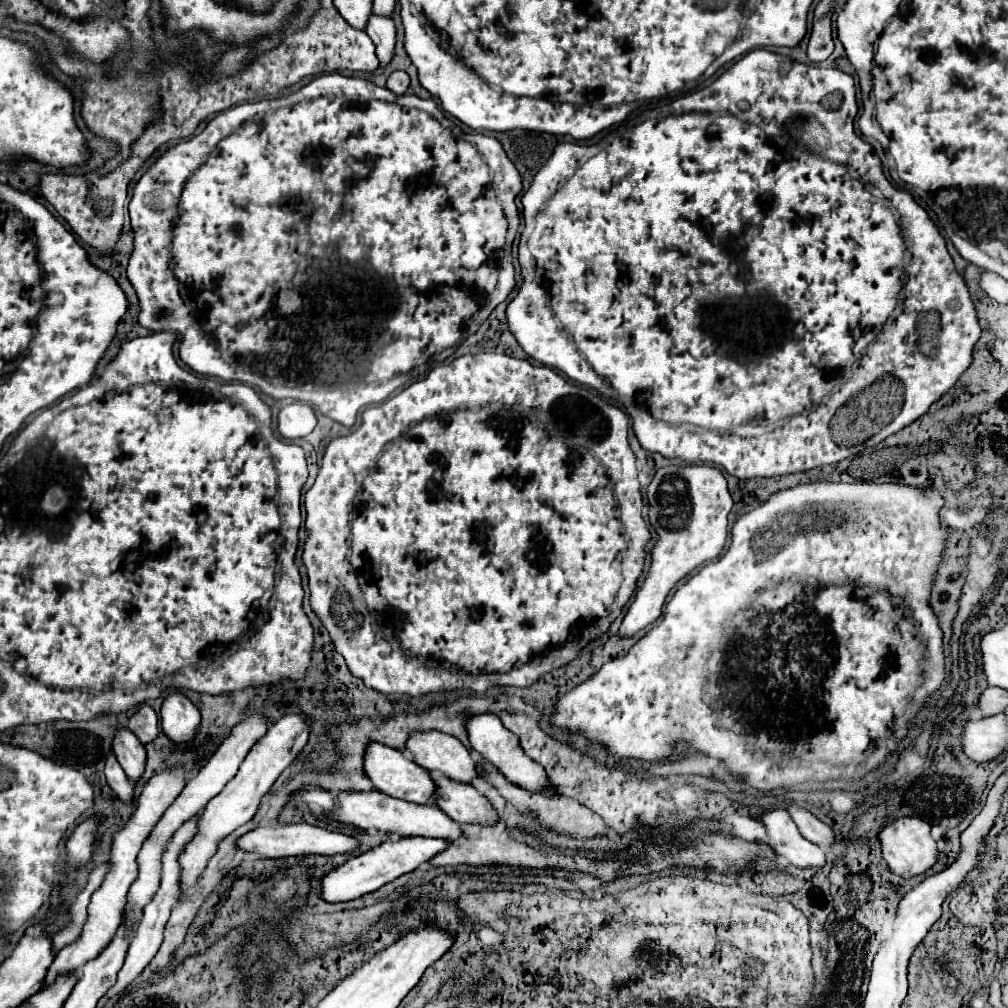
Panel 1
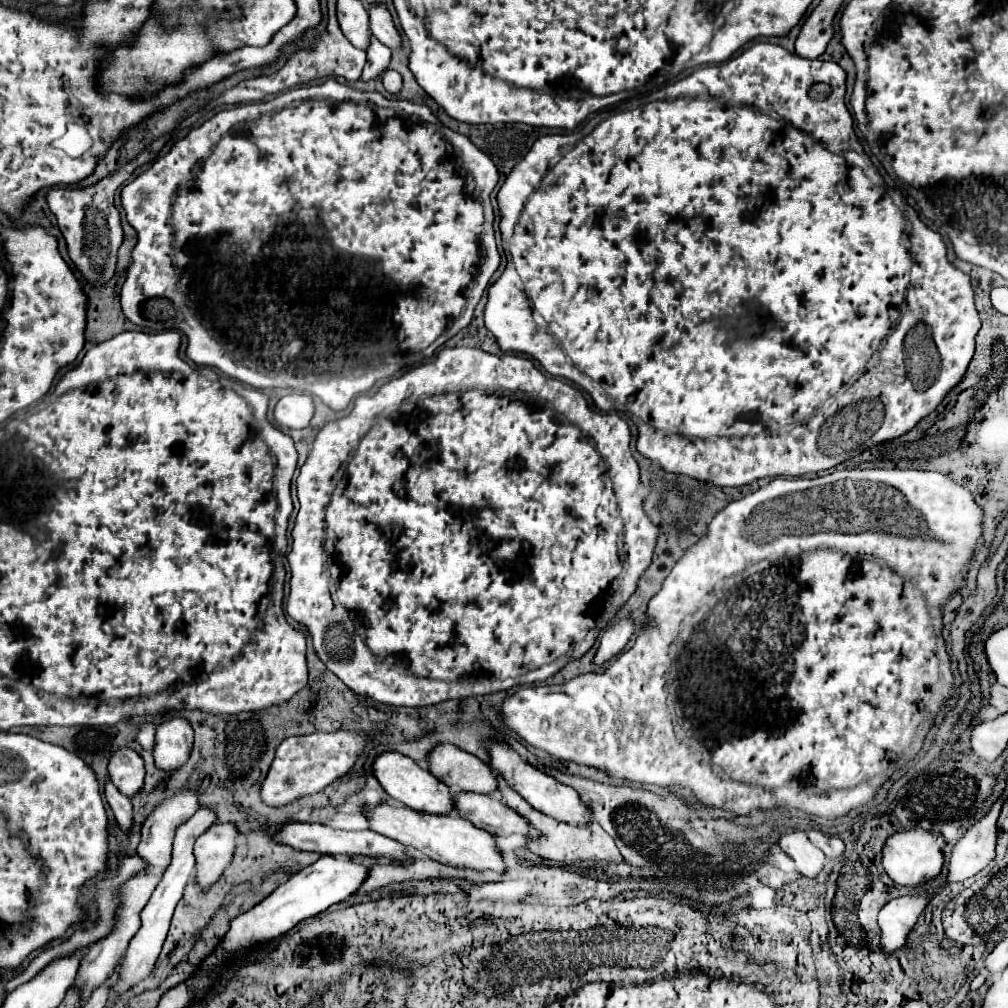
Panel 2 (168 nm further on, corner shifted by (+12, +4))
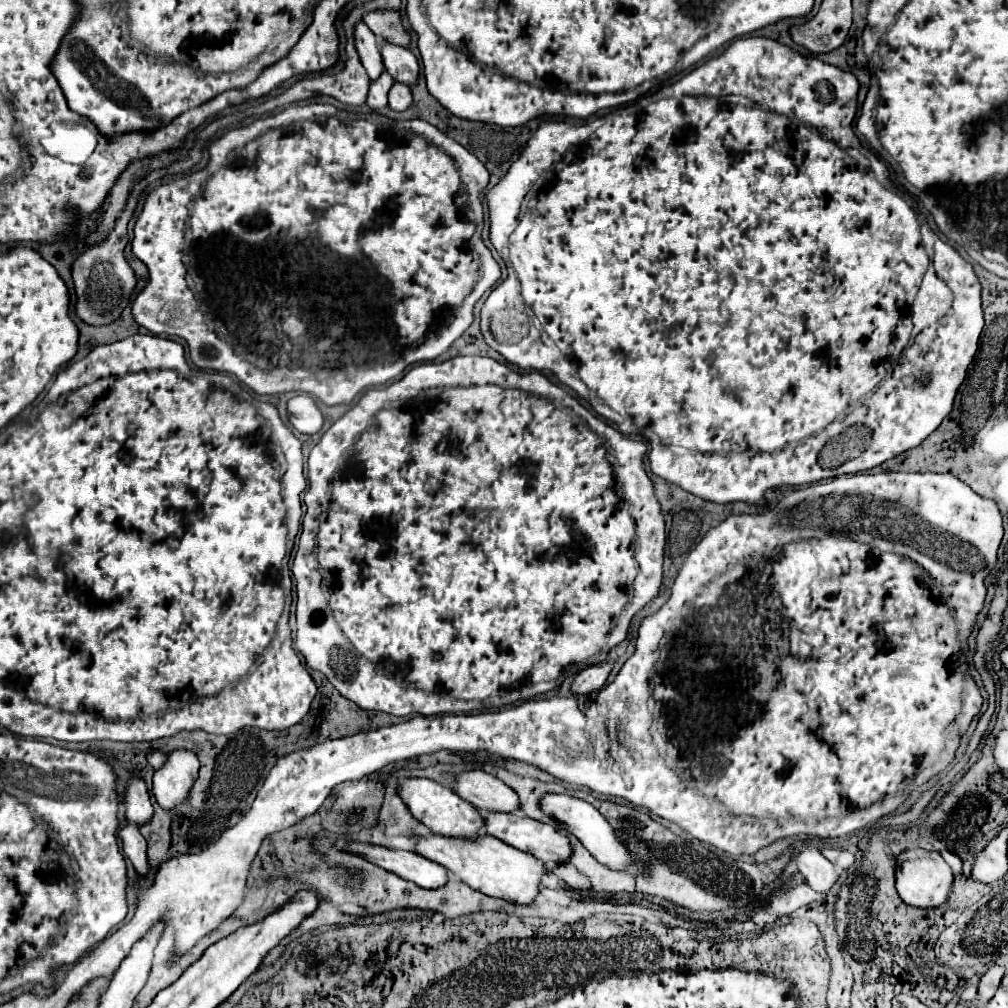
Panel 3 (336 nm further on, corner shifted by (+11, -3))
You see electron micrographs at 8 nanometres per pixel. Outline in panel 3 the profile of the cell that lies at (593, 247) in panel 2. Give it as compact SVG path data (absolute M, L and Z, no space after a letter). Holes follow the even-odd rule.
M742 37L742 39L736 39L736 41L732 41L732 43L730 43L730 45L728 45L728 47L726 47L726 49L724 49L724 53L720 53L720 55L716 55L716 57L712 57L712 59L710 59L710 61L706 61L706 63L702 63L702 65L698 65L698 67L696 67L696 69L694 69L694 71L690 71L690 73L688 73L688 75L686 75L686 77L682 77L682 79L680 79L680 80L679 80L679 81L678 81L678 82L676 82L676 83L674 83L674 84L672 84L672 85L668 85L668 86L664 86L664 87L662 87L662 88L660 88L660 89L658 89L658 90L657 90L657 91L656 91L656 92L654 92L654 93L653 93L653 94L652 94L652 93L650 93L650 94L647 94L647 95L645 95L645 96L643 96L643 97L642 97L642 98L640 98L640 99L639 99L639 100L638 100L638 105L626 105L626 107L620 107L620 109L614 109L614 111L612 111L612 113L608 113L608 115L606 115L606 116L603 116L603 117L599 117L599 118L595 118L595 119L594 119L594 120L592 120L592 121L591 121L591 122L590 122L590 123L589 123L589 122L586 122L586 123L584 123L584 124L583 124L583 125L581 125L581 124L578 124L578 125L574 125L574 123L568 123L568 121L556 121L556 120L550 120L550 119L548 119L548 120L545 120L545 121L542 121L542 123L540 123L540 127L538 127L538 129L536 129L536 131L534 131L534 135L532 135L532 137L530 137L530 141L528 141L528 145L526 145L526 147L524 147L524 149L522 149L522 153L520 153L520 157L518 157L518 161L514 161L514 163L513 163L513 164L512 164L512 165L510 165L510 169L508 169L508 173L506 173L506 175L504 175L504 177L502 177L502 181L498 181L498 183L496 183L496 185L494 185L494 187L492 187L492 189L490 189L490 191L488 191L488 193L486 193L486 195L484 195L484 199L486 199L486 203L488 203L488 211L490 211L490 243L492 243L492 245L494 245L494 247L496 247L496 251L498 251L498 255L500 255L500 257L502 257L502 259L504 259L504 261L505 261L505 263L506 263L506 266L507 266L507 270L508 270L508 277L507 277L507 279L506 279L506 280L504 280L504 281L503 281L503 282L502 282L502 283L501 283L501 284L499 284L499 285L498 285L498 286L497 286L497 287L496 287L496 288L494 288L494 289L493 289L493 291L492 291L492 292L491 292L491 293L490 293L490 295L488 295L488 299L486 299L486 301L484 301L484 307L482 307L482 313L480 313L480 329L482 329L482 335L483 335L483 337L484 337L484 341L485 341L485 342L486 342L486 343L488 343L488 345L490 345L490 347L492 347L492 349L494 349L494 351L497 351L497 352L498 352L498 353L500 353L500 355L502 355L502 357L504 357L504 359L506 359L506 361L510 361L510 363L514 363L514 365L518 365L518 367L520 367L520 369L526 369L526 371L550 371L550 373L554 373L554 375L556 375L556 377L558 377L558 379L560 379L560 382L561 382L561 383L562 383L562 384L563 384L563 385L565 385L565 386L568 386L568 387L569 387L569 388L570 388L570 389L572 389L572 390L573 390L573 392L574 392L574 393L575 393L575 394L576 394L576 393L578 393L578 395L580 395L580 397L582 397L582 399L586 399L586 401L588 401L588 403L590 403L590 405L592 405L592 407L594 407L594 411L596 411L596 413L598 413L598 415L602 415L602 417L604 417L604 419L610 419L610 421L612 421L612 423L614 423L614 424L615 424L615 425L618 425L618 430L619 430L619 431L622 431L622 433L636 433L636 435L638 435L638 433L640 433L640 432L642 432L642 431L644 431L644 430L645 430L645 429L646 429L646 427L652 427L652 429L654 429L654 433L658 433L658 435L654 435L654 433L652 433L652 431L650 431L650 429L646 429L646 433L640 433L640 437L646 437L646 439L648 439L648 441L650 441L650 447L652 447L652 451L650 451L650 465L652 465L652 473L654 473L654 475L658 475L658 477L662 477L662 479L666 479L666 481L668 481L668 483L676 483L676 485L680 485L680 487L682 487L682 489L684 489L684 491L688 491L688 493L692 493L692 495L696 495L696 497L702 497L702 499L706 499L706 501L712 501L712 503L722 503L722 505L724 505L724 503L734 503L734 501L744 501L744 503L750 503L750 505L758 505L758 507L762 507L762 505L766 505L766 491L768 491L768 489L778 489L778 487L784 487L784 485L792 485L792 487L796 487L796 485L810 485L810 483L816 483L816 481L820 481L820 479L830 479L830 477L838 477L838 475L846 475L846 473L858 473L858 471L868 471L868 469L874 469L874 467L878 467L878 465L882 465L882 463L884 463L884 461L888 461L888 459L892 459L892 457L898 457L898 455L900 455L900 453L904 453L904 451L908 451L908 449L912 449L912 447L918 447L918 445L920 445L920 443L922 443L922 441L924 441L924 439L926 439L926 437L928 437L928 435L930 435L930 433L932 433L932 431L934 431L934 429L936 429L936 427L938 427L938 425L940 425L940 423L942 423L942 419L944 419L944 417L946 417L946 415L948 415L948 413L950 413L950 411L952 411L952 409L953 409L953 403L954 403L954 398L955 398L955 397L956 397L956 394L957 394L957 392L958 392L958 389L959 389L959 387L960 387L960 385L961 385L961 384L962 384L962 383L963 383L963 381L964 381L964 379L965 379L965 377L966 377L966 375L967 375L967 372L968 372L968 369L969 369L969 368L970 368L970 366L971 366L971 365L972 365L972 363L973 363L973 361L974 361L974 359L975 359L975 356L976 356L976 352L977 352L977 351L978 351L978 348L979 348L979 339L980 339L980 334L981 334L981 332L982 332L982 330L983 330L983 327L984 327L984 325L985 325L985 322L984 322L984 315L983 315L983 310L982 310L982 303L981 303L981 285L980 285L980 281L978 281L978 277L976 277L976 273L974 273L974 269L972 269L972 265L970 265L970 263L968 263L968 261L964 261L964 259L962 259L962 257L960 257L960 253L958 253L958 251L956 251L956 249L952 249L952 247L950 247L950 245L948 245L948 243L944 243L944 241L940 241L940 239L938 239L938 241L936 241L936 245L934 245L934 249L936 249L936 257L934 257L934 258L933 258L933 259L932 259L932 262L931 262L931 259L930 259L930 257L929 257L929 256L928 256L928 253L926 253L926 250L931 250L931 249L933 249L933 246L927 246L927 245L925 245L925 244L924 244L924 242L923 242L923 241L922 241L922 235L920 235L920 234L921 234L921 229L924 229L924 224L928 224L928 223L927 223L927 221L926 221L926 219L925 219L925 216L924 216L924 215L923 215L923 214L922 214L922 213L921 213L921 212L920 212L920 211L919 211L919 209L918 209L918 206L917 206L917 204L916 204L916 202L915 202L915 201L914 201L914 200L913 200L913 199L912 199L912 198L911 198L911 197L910 197L910 195L908 195L908 194L907 194L907 193L905 193L905 192L902 192L902 191L900 191L900 190L899 190L899 189L897 189L897 188L896 188L896 187L895 187L895 185L894 185L894 184L893 184L893 182L892 182L892 181L891 181L891 180L889 180L889 175L890 175L890 173L889 173L889 170L888 170L888 168L887 168L887 166L886 166L886 165L885 165L885 164L884 164L884 163L883 163L883 162L882 162L882 161L880 161L880 160L879 160L879 159L877 159L877 158L876 158L876 155L875 155L875 154L874 154L874 153L872 153L872 152L870 152L870 149L869 149L869 148L867 148L867 147L863 147L863 146L862 146L862 145L860 145L860 141L858 141L858 137L856 137L856 135L854 135L854 131L852 131L852 121L854 121L854 115L856 115L856 105L858 105L858 89L860 89L860 83L858 83L858 79L856 79L856 77L854 77L854 75L852 75L852 73L848 73L848 71L842 71L842 69L838 69L838 67L834 67L834 65L828 65L828 63L824 63L824 61L820 61L820 59L818 59L818 57L814 57L814 55L802 55L802 53L798 53L798 51L794 51L794 49L790 49L790 47L786 47L786 45L782 45L782 43L778 43L778 41L774 41L774 39L770 39L770 37ZM672 95L674 95L674 97L680 97L680 99L675 99L675 98L673 98L673 97L672 97ZM684 95L710 95L710 97L684 97ZM717 97L720 97L720 99L719 99L719 98L717 98ZM722 97L723 97L723 98L722 98ZM747 97L748 97L748 98L747 98ZM656 98L657 98L657 100L653 100L653 99L656 99ZM715 98L716 98L716 99L717 99L717 100L718 100L718 101L715 101ZM749 99L750 99L750 100L749 100ZM751 101L754 101L754 103L752 103L752 102L751 102ZM790 117L794 117L794 121L790 121ZM808 125L812 125L812 127L814 127L814 129L816 129L816 131L812 131L812 127L808 127ZM676 137L678 137L678 139L676 139ZM578 143L580 143L580 145L578 145ZM672 143L674 143L674 145L672 145ZM670 145L672 145L672 147L670 147ZM678 145L680 145L680 147L678 147ZM848 147L858 147L858 149L855 149L855 148L850 148L850 149L848 149ZM846 149L848 149L848 150L847 150L847 152L848 152L848 153L846 153ZM849 153L850 153L850 154L849 154ZM851 153L852 153L852 154L851 154ZM853 153L854 153L854 154L853 154ZM692 155L694 155L694 157L692 157ZM850 156L851 156L851 157L850 157ZM650 157L654 157L654 165L658 165L658 169L650 169ZM854 158L855 158L855 159L854 159ZM684 159L686 159L686 161L684 161ZM856 160L857 160L857 161L856 161ZM678 161L680 161L680 163L682 163L682 165L678 165ZM700 161L702 161L702 163L700 163ZM858 161L861 161L861 162L862 162L862 163L858 163ZM550 165L552 165L552 166L551 166L551 167L550 167ZM614 165L622 165L622 169L614 169ZM634 165L638 165L638 169L634 169ZM548 167L550 167L550 168L549 168L549 169L548 169ZM870 170L871 170L871 171L870 171ZM872 172L873 172L873 173L872 173ZM540 173L542 173L542 174L541 174L541 176L540 176ZM650 173L658 173L658 177L650 177ZM874 175L875 175L875 177L874 177ZM876 178L877 178L877 179L876 179ZM536 179L537 179L537 181L536 181ZM682 179L684 179L684 183L682 183ZM640 181L646 181L646 185L638 185L638 183L640 183ZM654 181L662 181L662 185L654 185ZM666 189L668 189L668 191L666 191ZM676 189L678 189L678 193L676 193ZM888 189L889 189L889 190L891 190L891 191L888 191ZM672 191L674 191L674 195L672 195L672 197L670 197L670 193L672 193ZM892 191L894 191L894 192L896 192L896 193L897 193L897 194L898 194L898 195L900 195L900 196L904 196L904 197L898 197L898 195L896 195L896 193L892 193ZM526 193L527 193L527 195L526 195ZM524 197L525 197L525 198L524 198ZM668 197L670 197L670 199L668 199ZM902 198L903 198L903 199L902 199ZM522 199L524 199L524 200L523 200L523 202L522 202ZM904 200L905 200L905 201L904 201ZM520 205L521 205L521 207L520 207ZM912 210L913 210L913 211L912 211ZM914 212L915 212L915 213L914 213ZM518 213L519 213L519 215L518 215ZM916 217L917 217L917 219L916 219ZM918 221L919 221L919 223L918 223ZM514 225L517 225L517 226L516 226L516 228L515 228L515 229L514 229ZM921 227L922 227L922 228L921 228ZM512 231L513 231L513 232L512 232ZM600 237L604 237L604 239L600 239ZM928 248L929 248L929 249L928 249ZM930 263L931 263L931 264L930 264ZM928 267L929 267L929 268L928 268ZM926 269L928 269L928 270L927 270L927 272L926 272ZM930 269L932 269L932 271L934 271L934 275L936 275L936 277L940 277L940 279L942 279L942 281L944 281L944 283L946 283L946 287L948 287L948 289L950 289L950 290L951 290L951 291L952 291L952 293L954 293L954 299L953 299L953 300L952 300L952 306L951 306L951 307L950 307L950 309L949 309L949 310L948 310L948 311L947 311L947 313L946 313L946 317L942 317L942 319L940 319L940 321L938 321L938 323L932 323L932 325L928 325L928 327L930 327L930 329L925 329L925 328L927 328L927 327L924 327L924 329L920 329L920 331L916 331L916 325L914 325L914 321L912 321L912 307L914 307L914 301L916 301L916 297L918 297L918 293L922 293L922 283L924 283L924 281L926 281L926 275L928 275L928 271L930 271ZM924 273L925 273L925 275L924 275ZM922 277L923 277L923 280L922 280ZM920 283L921 283L921 286L920 286ZM918 287L920 287L920 288L919 288L919 291L918 291ZM882 289L884 289L884 291L882 291ZM916 291L918 291L918 293L917 293L917 295L916 295ZM914 297L915 297L915 299L914 299ZM582 299L584 299L584 301L582 301ZM912 301L913 301L913 304L912 304ZM910 307L911 307L911 313L910 313ZM910 316L911 316L911 319L908 319L908 317L910 317ZM530 320L531 320L531 321L530 321ZM912 322L913 322L913 325L914 325L914 327L913 327L913 331L912 331ZM568 327L570 327L570 329L568 329ZM922 330L924 330L924 331L922 331ZM917 334L918 334L918 335L917 335ZM540 335L541 335L541 336L540 336ZM910 335L912 335L912 337L913 337L913 338L915 338L915 337L916 337L916 339L914 339L914 340L910 340ZM540 337L541 337L541 338L542 338L542 337L543 337L543 338L542 338L542 339L540 339ZM908 341L910 341L910 343L909 343L909 345L908 345ZM906 345L908 345L908 347L906 347ZM904 347L906 347L906 349L904 349ZM559 349L560 349L560 350L559 350ZM776 349L778 349L778 351L776 351ZM902 351L904 351L904 355L902 355L902 354L901 354L901 356L902 356L902 361L900 361L900 365L898 365L898 359L900 359L900 358L901 358L901 357L900 357L900 353L902 353ZM774 353L776 353L776 355L774 355ZM896 365L898 365L898 367L896 367ZM894 367L896 367L896 369L894 369ZM888 371L890 371L890 377L886 377L886 381L882 381L882 379L884 379L884 375L886 375L886 373L888 373ZM582 381L584 381L584 383L586 383L586 385L588 385L588 387L590 387L590 389L592 389L592 391L590 391L590 389L586 389L586 385L584 385L584 383L582 383ZM880 381L882 381L882 383L880 383ZM878 383L880 383L880 385L878 385ZM874 387L876 387L876 389L874 389ZM872 389L874 389L874 391L872 391ZM594 391L596 391L596 393L598 393L598 395L596 395L596 393L594 393ZM868 391L870 391L870 393L872 393L872 395L870 395L870 397L866 397L866 399L860 399L860 397L862 397L862 395L866 395L866 393L868 393ZM858 399L860 399L860 401L858 401ZM856 401L858 401L858 403L856 403ZM852 403L854 403L854 405L852 405ZM850 405L852 405L852 407L850 407ZM610 407L612 407L612 409L610 409ZM848 407L850 407L850 409L848 409ZM846 409L848 409L848 413L846 413ZM614 411L618 411L618 413L614 413ZM840 415L842 415L842 416L845 416L845 415L846 415L846 417L840 417ZM836 417L840 417L840 419L838 419L838 421L832 421L832 419L836 419ZM830 421L832 421L832 423L830 423ZM828 423L830 423L830 425L828 425ZM826 427L828 427L828 433L824 433L824 429L826 429ZM822 433L824 433L824 435L822 435ZM818 435L822 435L822 437L820 437L820 439L818 439ZM658 437L660 437L660 441L658 441ZM802 437L804 437L804 439L802 439ZM834 439L836 439L836 441L838 441L838 443L836 443L836 451L838 451L838 455L842 455L842 459L840 459L840 465L836 465L836 467L832 467L832 469L830 469L830 467L822 467L822 465L820 465L820 463L818 463L818 459L820 459L820 453L824 453L824 451L822 451L822 449L826 449L826 447L828 447L828 445L832 445L832 441L834 441ZM666 447L684 447L684 449L686 449L686 451L684 451L684 449L666 449Z

